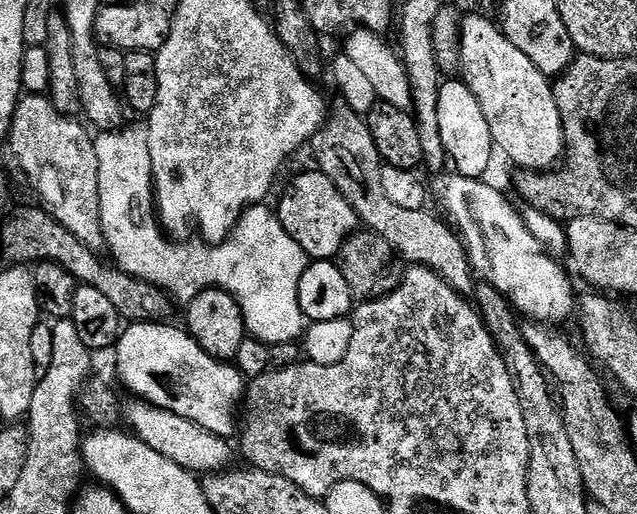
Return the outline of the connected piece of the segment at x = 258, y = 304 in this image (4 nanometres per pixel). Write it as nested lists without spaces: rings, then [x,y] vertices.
[[[145,126],[128,127],[117,133],[99,134],[94,139],[98,158],[100,221],[104,229],[106,247],[114,254],[113,262],[118,270],[156,285],[182,305],[191,303],[201,291],[206,291],[209,287],[219,287],[222,291],[227,291],[240,305],[246,330],[253,338],[269,344],[298,343],[305,336],[308,326],[308,320],[302,314],[298,300],[300,277],[304,277],[308,260],[304,249],[300,249],[300,245],[296,245],[296,241],[292,241],[292,237],[284,233],[284,225],[280,225],[277,214],[271,208],[269,211],[266,205],[248,207],[226,238],[226,242],[215,243],[213,246],[202,241],[171,241],[160,226],[156,214],[152,157],[148,153],[148,130]]]

